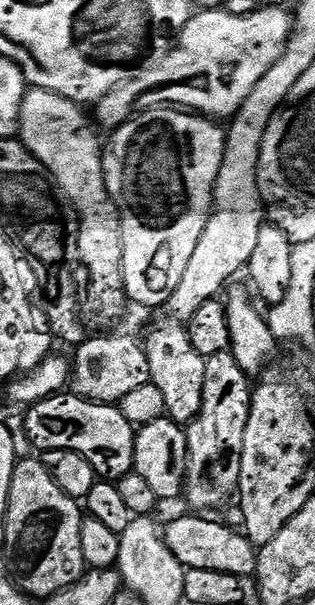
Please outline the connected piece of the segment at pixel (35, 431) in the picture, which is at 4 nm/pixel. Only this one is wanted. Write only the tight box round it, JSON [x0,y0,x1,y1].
[24,393,137,481]

